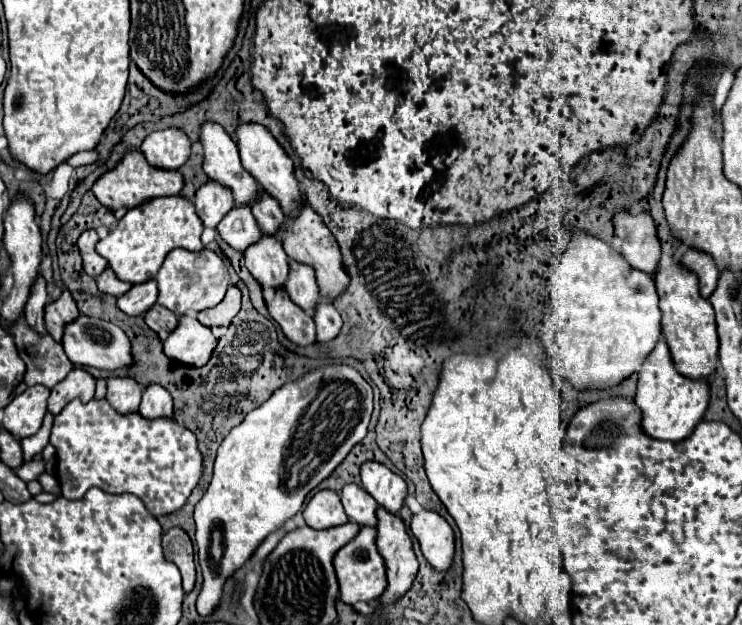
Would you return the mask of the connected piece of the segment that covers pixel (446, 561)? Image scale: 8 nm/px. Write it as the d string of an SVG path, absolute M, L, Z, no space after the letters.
M422 510L412 516L412 534L420 542L420 550L436 572L446 572L454 560L454 530L436 512Z

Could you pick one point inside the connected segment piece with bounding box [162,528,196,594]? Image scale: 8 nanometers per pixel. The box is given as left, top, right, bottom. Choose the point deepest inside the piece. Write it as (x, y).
(177, 547)

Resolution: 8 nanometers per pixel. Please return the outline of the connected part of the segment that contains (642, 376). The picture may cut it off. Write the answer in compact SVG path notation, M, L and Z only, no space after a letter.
M660 340L656 348L646 356L640 372L638 372L638 388L634 402L642 410L642 430L658 440L678 442L694 430L694 426L702 420L710 400L710 384L706 380L694 380L680 372L676 372L670 348L666 340Z

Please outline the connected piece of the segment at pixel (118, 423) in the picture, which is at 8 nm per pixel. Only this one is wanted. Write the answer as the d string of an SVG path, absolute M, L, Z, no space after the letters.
M92 398L88 404L82 404L80 400L72 400L70 404L66 404L60 416L54 418L50 444L56 448L54 476L64 498L80 500L92 486L98 486L110 494L132 492L144 502L154 518L180 510L204 474L204 458L198 450L198 440L192 432L188 432L188 428L178 424L174 418L162 416L156 420L148 420L140 416L140 412L120 414L108 404L108 400Z

